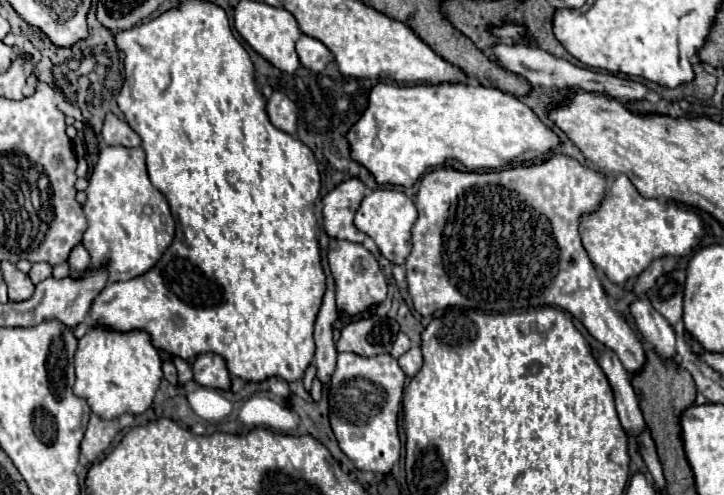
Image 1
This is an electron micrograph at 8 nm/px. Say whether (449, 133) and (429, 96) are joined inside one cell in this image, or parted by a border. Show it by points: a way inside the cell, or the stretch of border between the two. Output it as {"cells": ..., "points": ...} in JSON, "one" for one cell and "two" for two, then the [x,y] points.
{"cells":"one","points":[[447,115]]}

